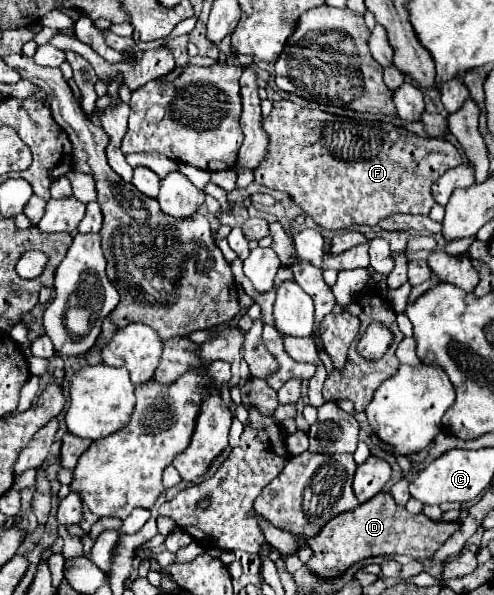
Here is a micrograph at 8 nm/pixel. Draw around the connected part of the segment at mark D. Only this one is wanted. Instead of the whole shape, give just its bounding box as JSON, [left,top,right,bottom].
[307,491,461,577]

